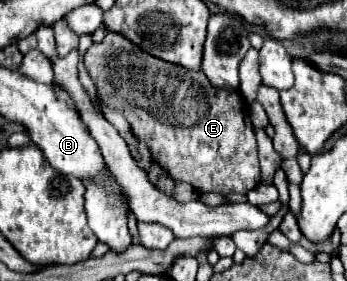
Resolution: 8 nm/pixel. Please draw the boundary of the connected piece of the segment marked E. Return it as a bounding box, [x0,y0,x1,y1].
[85,33,259,193]

